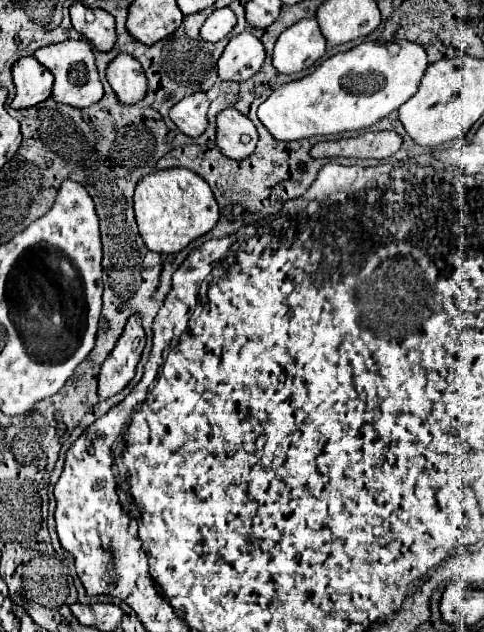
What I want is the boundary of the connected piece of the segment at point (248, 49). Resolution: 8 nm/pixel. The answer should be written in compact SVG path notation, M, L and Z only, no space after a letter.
M252 33L234 35L218 59L218 75L222 81L246 81L264 63L266 51Z

